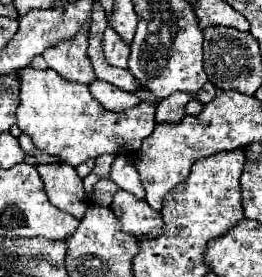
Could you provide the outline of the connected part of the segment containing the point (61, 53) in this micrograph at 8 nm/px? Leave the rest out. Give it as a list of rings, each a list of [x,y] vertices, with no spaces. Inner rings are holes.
[[[81,26],[73,38],[57,42],[57,46],[47,48],[43,52],[43,58],[47,60],[49,68],[59,72],[65,80],[91,84],[97,76],[87,56],[87,40],[89,40],[89,28]]]

